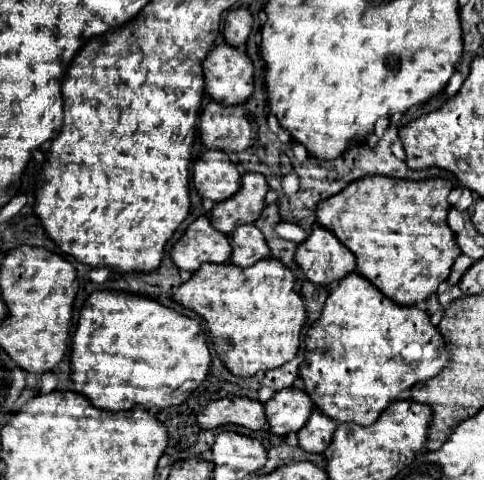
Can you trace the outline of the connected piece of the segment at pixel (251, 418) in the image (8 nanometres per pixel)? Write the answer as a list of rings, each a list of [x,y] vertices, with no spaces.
[[[231,397],[207,403],[197,413],[197,423],[201,429],[217,429],[223,425],[241,425],[245,429],[257,431],[265,421],[265,409],[259,401],[247,397]]]

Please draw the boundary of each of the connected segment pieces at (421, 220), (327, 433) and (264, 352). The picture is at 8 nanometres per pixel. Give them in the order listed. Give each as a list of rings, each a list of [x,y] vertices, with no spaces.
[[[363,177],[361,181],[353,181],[353,185],[347,185],[341,193],[321,201],[321,205],[317,205],[317,223],[325,229],[329,229],[343,245],[347,245],[355,259],[357,259],[357,273],[361,277],[365,277],[367,281],[371,281],[385,297],[389,297],[391,301],[395,301],[397,305],[413,305],[413,303],[419,303],[419,301],[425,301],[429,295],[433,295],[437,291],[437,287],[447,281],[449,273],[451,273],[451,265],[455,263],[455,259],[461,255],[461,251],[457,249],[457,243],[455,243],[455,237],[447,225],[447,211],[449,211],[449,203],[445,201],[449,191],[453,189],[453,185],[445,179],[427,179],[427,181],[393,181],[391,177]]]
[[[313,411],[305,427],[297,433],[299,447],[307,453],[323,453],[329,447],[335,427],[337,427],[335,421],[329,421],[329,417],[325,417],[323,413]]]
[[[261,259],[253,267],[241,269],[237,265],[201,265],[187,283],[183,283],[171,299],[185,309],[195,311],[199,317],[205,319],[215,353],[219,355],[221,363],[237,377],[253,377],[259,371],[269,371],[281,367],[285,361],[291,361],[299,349],[299,337],[303,323],[307,319],[305,313],[305,301],[303,297],[293,289],[295,275],[283,267],[277,265],[277,261]]]

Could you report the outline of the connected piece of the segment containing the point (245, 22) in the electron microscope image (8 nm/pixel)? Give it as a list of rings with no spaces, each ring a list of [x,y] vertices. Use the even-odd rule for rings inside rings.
[[[245,7],[231,9],[223,25],[225,43],[229,43],[235,49],[245,49],[245,41],[251,33],[251,25],[253,25],[253,17]]]

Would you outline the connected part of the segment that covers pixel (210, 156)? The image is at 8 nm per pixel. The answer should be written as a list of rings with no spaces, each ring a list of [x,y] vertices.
[[[205,151],[193,165],[193,185],[203,199],[225,201],[239,189],[239,171],[225,151]]]

